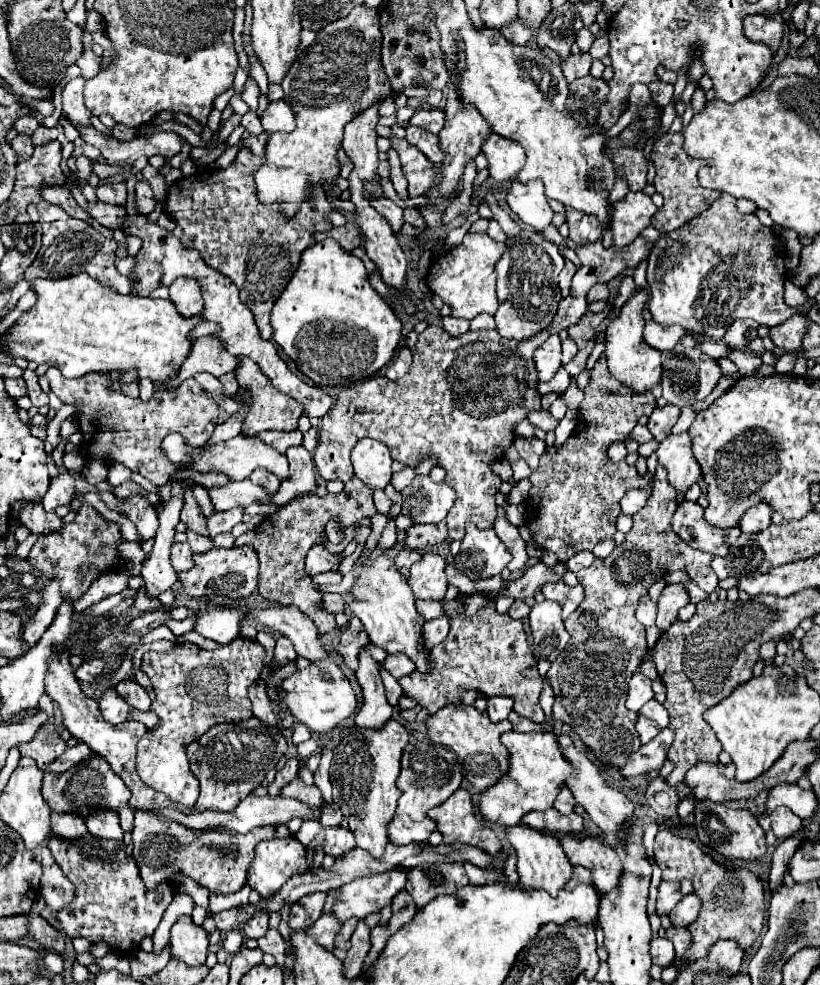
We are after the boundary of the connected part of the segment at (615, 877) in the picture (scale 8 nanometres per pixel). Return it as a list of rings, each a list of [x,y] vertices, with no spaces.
[[[560,836],[560,842],[562,842],[562,848],[564,848],[564,854],[568,856],[568,860],[576,866],[584,866],[588,868],[592,874],[594,874],[594,884],[598,886],[598,890],[602,890],[604,894],[614,890],[622,878],[622,860],[620,860],[620,854],[616,850],[612,850],[610,846],[606,846],[600,838],[574,838],[574,836]]]

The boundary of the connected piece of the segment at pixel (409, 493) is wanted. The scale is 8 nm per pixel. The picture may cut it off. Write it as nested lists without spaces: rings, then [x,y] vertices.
[[[416,476],[402,492],[402,514],[416,524],[438,524],[456,502],[456,494],[444,482],[436,484],[428,476]]]

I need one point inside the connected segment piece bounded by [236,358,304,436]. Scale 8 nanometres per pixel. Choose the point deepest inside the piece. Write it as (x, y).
(272, 410)

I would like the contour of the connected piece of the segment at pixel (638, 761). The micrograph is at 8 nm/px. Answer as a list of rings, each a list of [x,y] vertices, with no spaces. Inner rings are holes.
[[[664,728],[654,740],[640,746],[640,750],[634,752],[630,760],[620,768],[622,776],[642,776],[646,772],[660,770],[666,760],[666,752],[670,748],[672,738],[674,738],[674,732]]]

